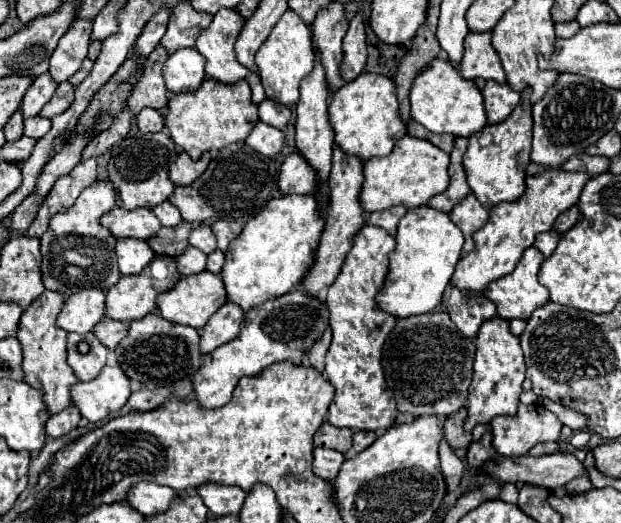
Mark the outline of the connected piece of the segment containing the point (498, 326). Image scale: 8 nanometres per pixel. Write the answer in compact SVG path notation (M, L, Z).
M494 317L482 323L476 335L476 357L474 357L474 375L468 395L468 419L464 429L472 431L478 423L490 423L498 415L516 415L518 397L522 393L524 381L524 357L518 337L510 333L508 321Z

